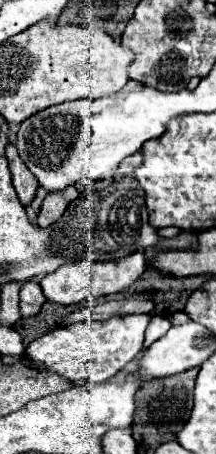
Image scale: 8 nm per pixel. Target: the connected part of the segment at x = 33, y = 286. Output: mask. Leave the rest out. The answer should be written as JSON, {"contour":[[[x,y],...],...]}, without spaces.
{"contour":[[[28,281],[20,289],[20,315],[32,317],[40,311],[40,307],[46,303],[46,297],[38,285],[38,281]]]}

